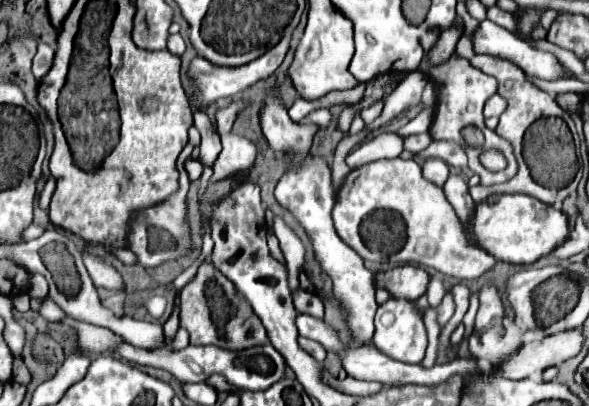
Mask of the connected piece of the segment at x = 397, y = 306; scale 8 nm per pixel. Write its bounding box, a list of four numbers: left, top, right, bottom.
[374,298,428,364]

